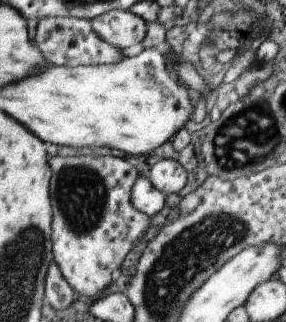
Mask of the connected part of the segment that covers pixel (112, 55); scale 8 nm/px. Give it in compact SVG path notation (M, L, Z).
M44 17L38 19L34 27L35 34L32 40L41 52L43 59L49 65L61 67L77 67L88 65L103 65L121 61L120 49L114 48L107 42L100 40L91 29L89 21L76 17Z

